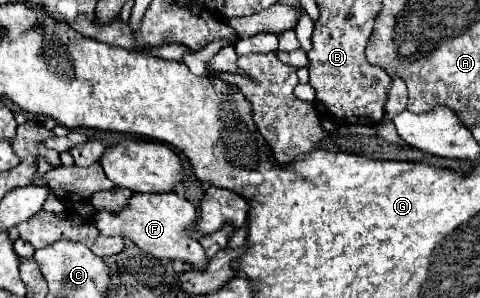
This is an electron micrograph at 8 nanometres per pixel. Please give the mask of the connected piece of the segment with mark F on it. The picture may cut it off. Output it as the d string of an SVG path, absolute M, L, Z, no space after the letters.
M163 192L163 194L133 194L129 204L115 212L101 210L95 214L95 226L105 236L125 236L135 246L139 246L143 252L155 256L155 258L177 258L183 262L193 264L195 268L207 266L207 256L199 244L197 238L189 238L187 230L191 224L195 224L195 206L187 200L177 196L175 192Z

